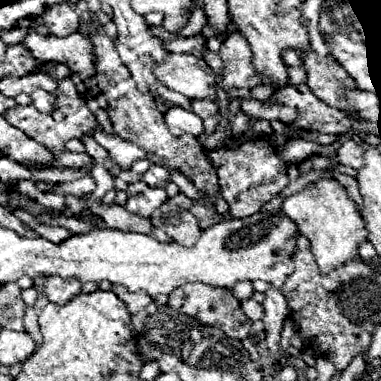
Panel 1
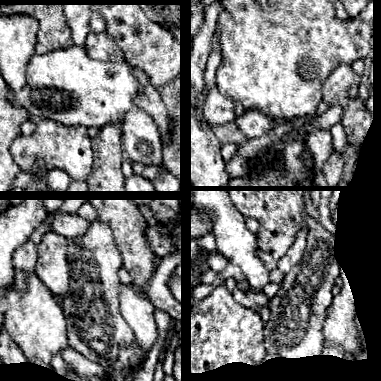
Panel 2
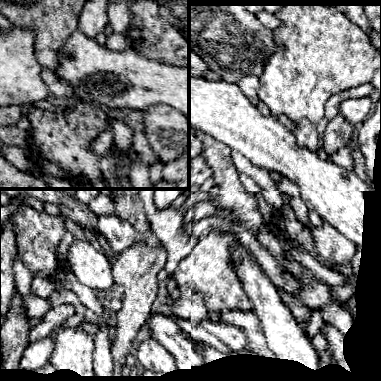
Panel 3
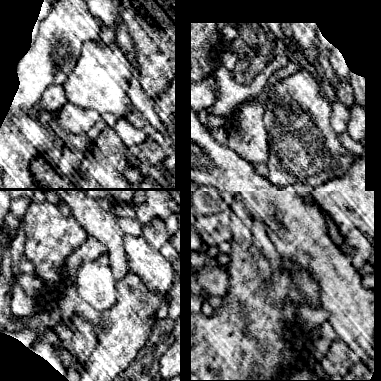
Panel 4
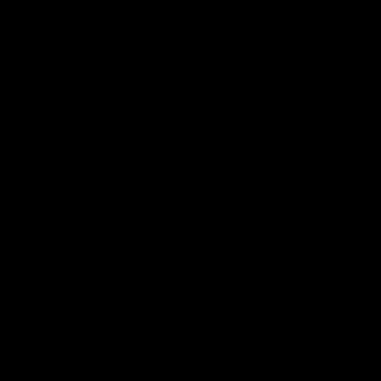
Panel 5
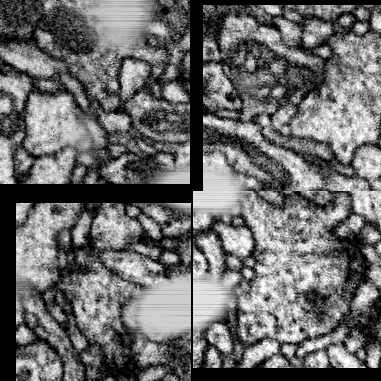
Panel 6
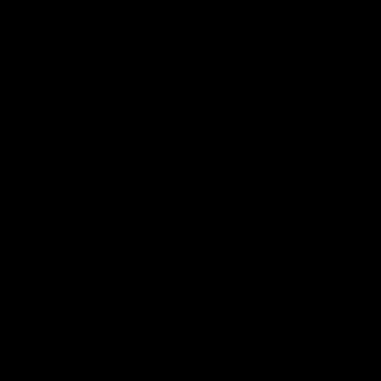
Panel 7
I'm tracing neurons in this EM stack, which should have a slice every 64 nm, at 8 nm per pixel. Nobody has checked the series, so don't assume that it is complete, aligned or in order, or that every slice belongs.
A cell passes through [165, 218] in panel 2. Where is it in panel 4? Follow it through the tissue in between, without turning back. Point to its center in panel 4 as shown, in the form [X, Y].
[215, 229]

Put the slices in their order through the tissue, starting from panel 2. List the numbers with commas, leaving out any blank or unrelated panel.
2, 1, 3, 4, 6

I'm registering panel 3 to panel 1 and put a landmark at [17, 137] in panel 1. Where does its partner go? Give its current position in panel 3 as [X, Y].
[239, 270]

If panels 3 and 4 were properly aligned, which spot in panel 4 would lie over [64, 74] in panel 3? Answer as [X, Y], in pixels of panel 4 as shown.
[150, 102]

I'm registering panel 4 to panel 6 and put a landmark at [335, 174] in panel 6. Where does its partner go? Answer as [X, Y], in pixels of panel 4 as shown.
[329, 242]

